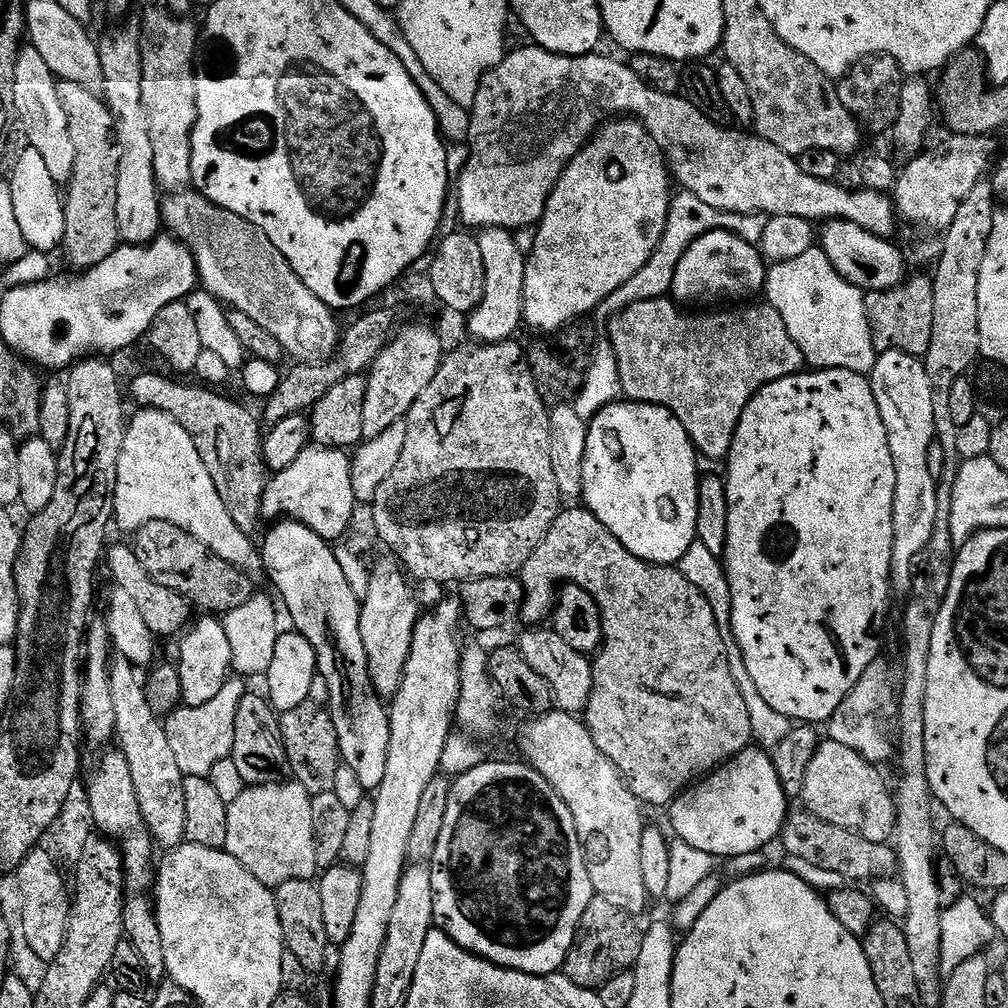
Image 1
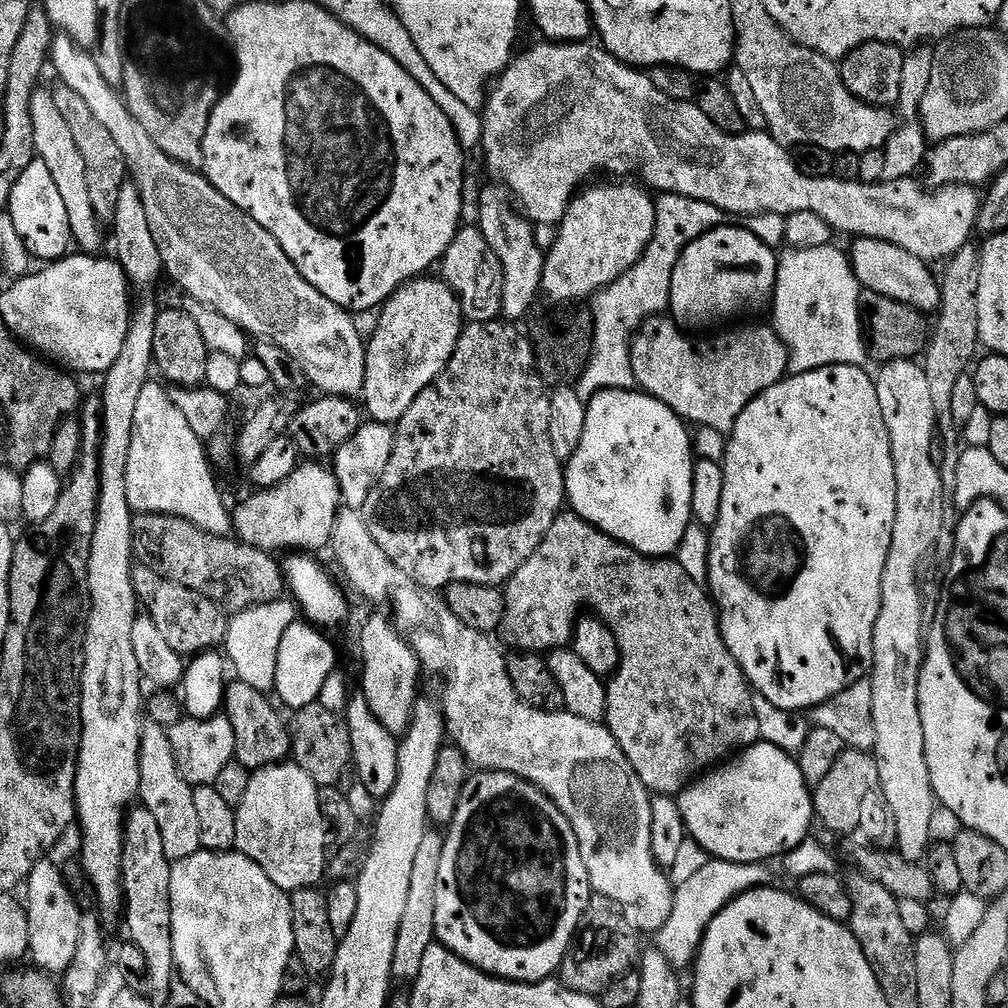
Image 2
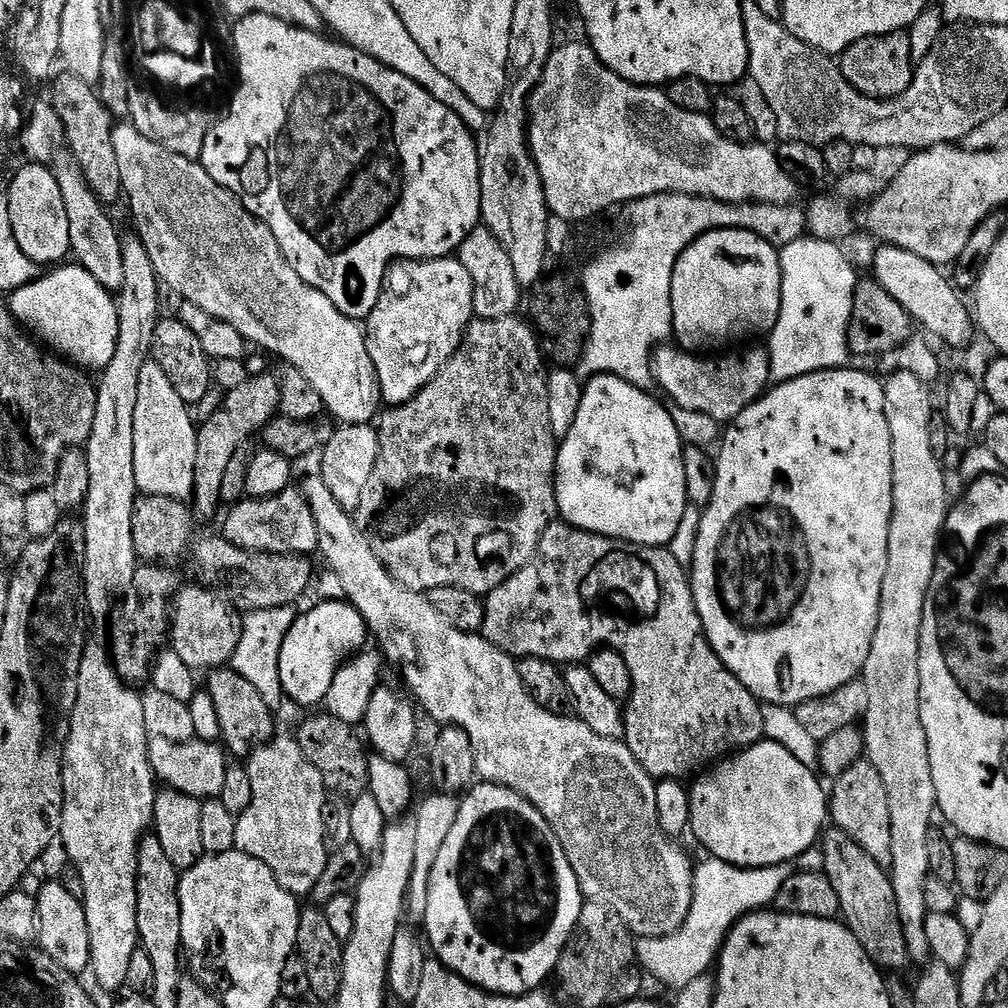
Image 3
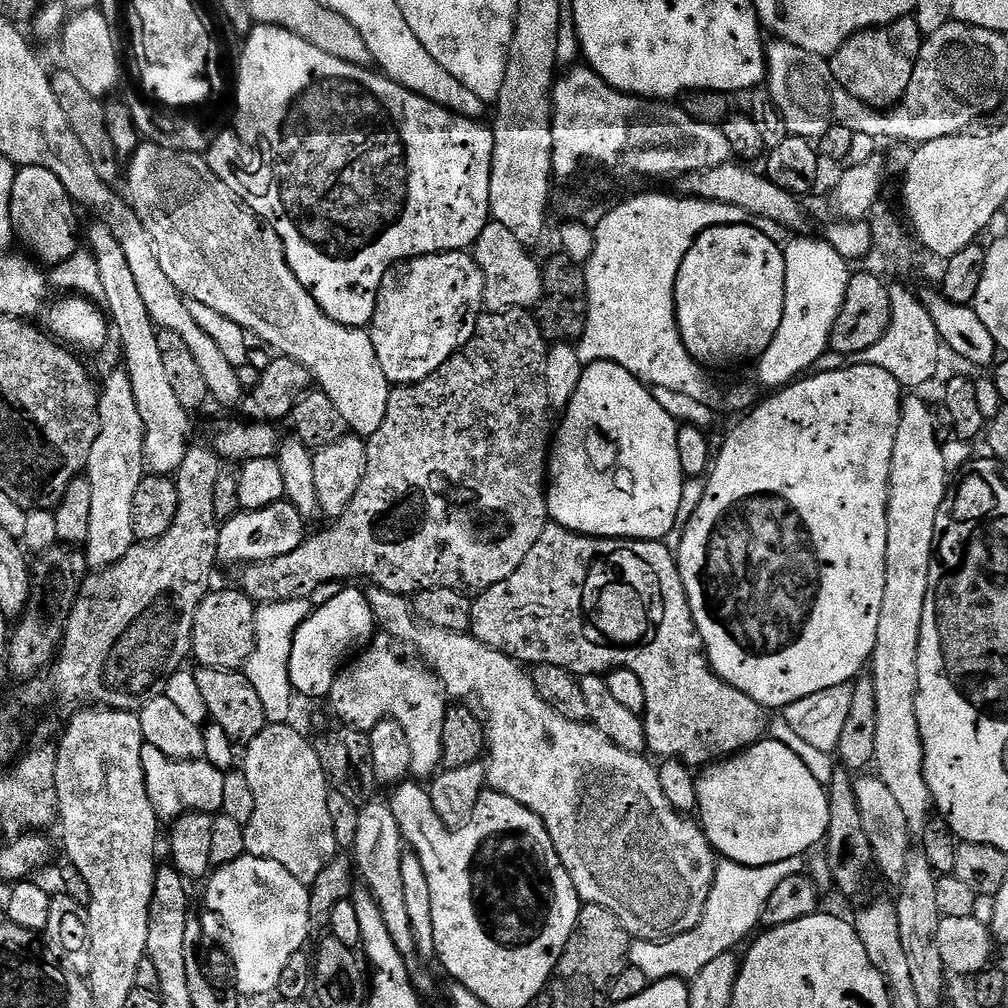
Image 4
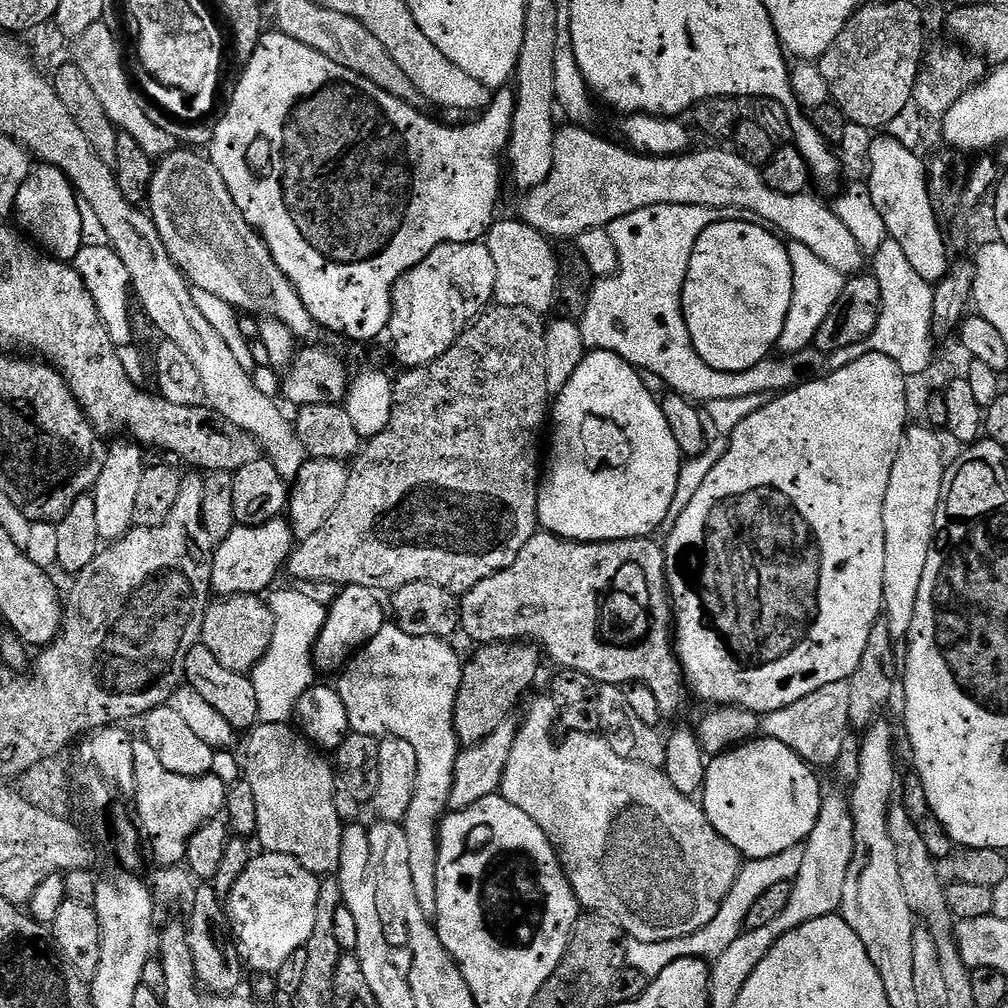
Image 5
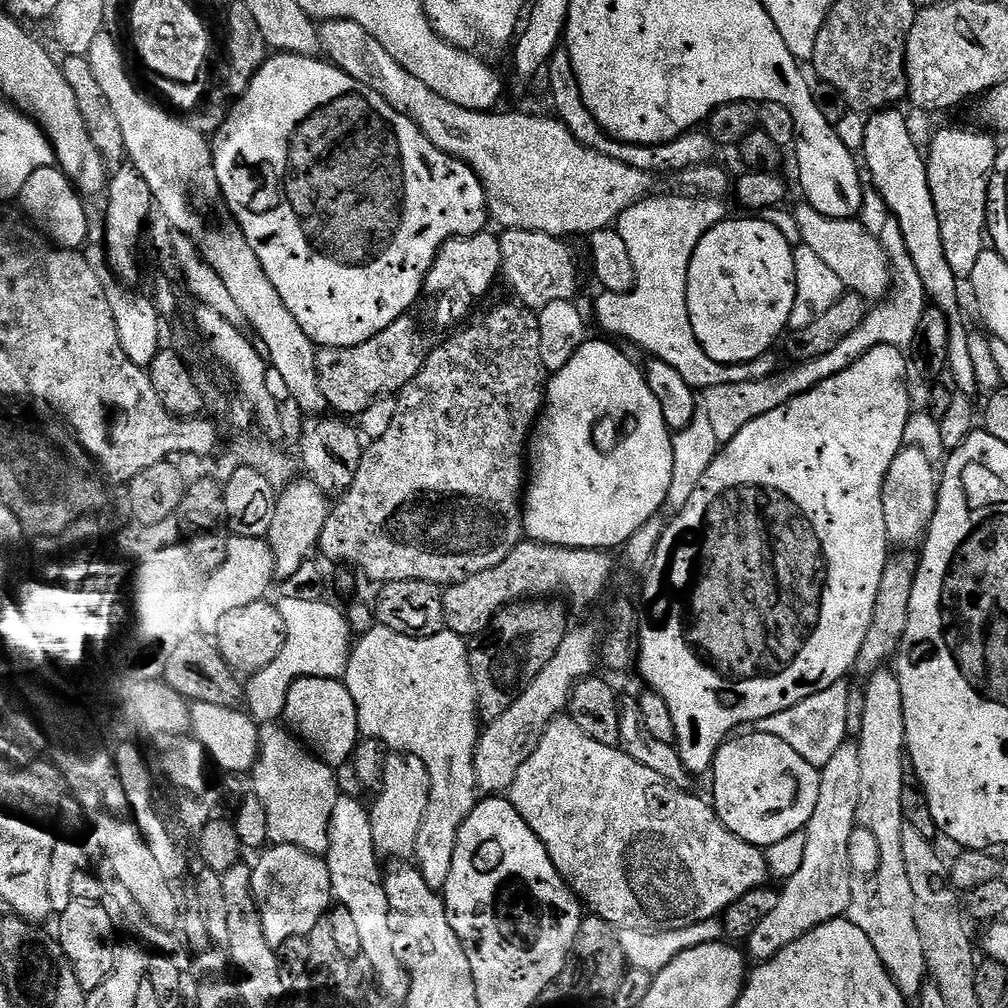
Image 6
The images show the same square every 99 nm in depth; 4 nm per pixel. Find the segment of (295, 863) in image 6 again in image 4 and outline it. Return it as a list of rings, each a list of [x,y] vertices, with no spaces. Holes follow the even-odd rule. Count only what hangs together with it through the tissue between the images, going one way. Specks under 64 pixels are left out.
[[[246,854],[233,864],[219,865],[207,877],[204,886],[204,908],[209,912],[207,923],[210,928],[212,923],[214,931],[221,931],[220,944],[228,951],[232,968],[236,971],[235,991],[244,998],[273,995],[278,978],[282,978],[282,970],[286,970],[286,962],[290,962],[294,954],[302,951],[308,940],[308,931],[314,928],[310,918],[309,885],[298,882],[298,878],[294,878],[286,866],[278,866],[278,862]]]

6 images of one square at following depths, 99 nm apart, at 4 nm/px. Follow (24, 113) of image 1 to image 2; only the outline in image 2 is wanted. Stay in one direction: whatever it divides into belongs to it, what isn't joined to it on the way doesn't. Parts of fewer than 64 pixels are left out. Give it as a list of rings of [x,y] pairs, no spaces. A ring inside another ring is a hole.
[[[37,90],[30,98],[30,118],[34,121],[34,146],[36,156],[46,162],[50,175],[60,191],[62,203],[66,206],[66,214],[70,217],[70,234],[75,247],[81,253],[100,254],[105,250],[106,228],[94,210],[94,202],[90,199],[90,185],[86,183],[86,162],[74,143],[74,134],[66,118],[54,106],[51,91]]]

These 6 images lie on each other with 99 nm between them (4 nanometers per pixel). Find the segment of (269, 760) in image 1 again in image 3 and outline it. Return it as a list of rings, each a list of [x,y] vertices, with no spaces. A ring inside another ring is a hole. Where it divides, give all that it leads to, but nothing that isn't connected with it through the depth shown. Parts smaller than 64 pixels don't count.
[[[231,666],[211,669],[207,676],[206,691],[218,712],[222,744],[233,757],[247,758],[257,752],[263,744],[273,740],[278,732],[276,720],[272,717],[275,716],[274,710],[266,706],[262,694],[258,694],[258,689],[253,684],[246,682],[246,678],[242,678],[242,674],[238,674]]]

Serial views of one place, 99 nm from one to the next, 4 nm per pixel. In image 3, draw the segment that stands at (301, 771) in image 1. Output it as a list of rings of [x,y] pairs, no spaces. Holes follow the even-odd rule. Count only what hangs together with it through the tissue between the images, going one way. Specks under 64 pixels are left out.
[[[327,714],[312,716],[301,726],[300,733],[295,733],[294,739],[300,743],[306,758],[316,767],[318,774],[322,774],[322,782],[328,792],[355,798],[368,791],[370,752],[361,733],[353,725]]]

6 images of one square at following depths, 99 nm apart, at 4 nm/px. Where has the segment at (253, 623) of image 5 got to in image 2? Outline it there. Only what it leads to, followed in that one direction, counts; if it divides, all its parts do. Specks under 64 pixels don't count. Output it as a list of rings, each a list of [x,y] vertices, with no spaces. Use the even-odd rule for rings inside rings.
[[[141,564],[133,567],[132,581],[139,603],[146,606],[145,611],[154,626],[176,653],[185,658],[193,658],[223,645],[225,634],[228,633],[229,617],[212,599],[170,579],[162,578],[156,571]]]

